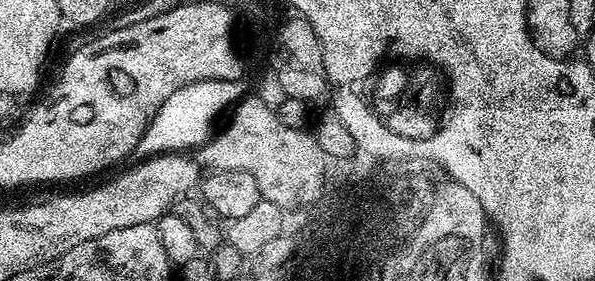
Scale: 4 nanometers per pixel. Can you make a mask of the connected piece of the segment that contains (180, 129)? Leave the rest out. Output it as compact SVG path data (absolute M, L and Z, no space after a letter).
M244 78L234 81L210 79L184 83L181 89L175 90L172 96L166 99L165 104L159 107L158 113L152 116L151 123L142 137L136 140L131 151L132 162L142 163L155 155L183 153L203 146L213 133L212 127L217 117L250 92L246 83Z

